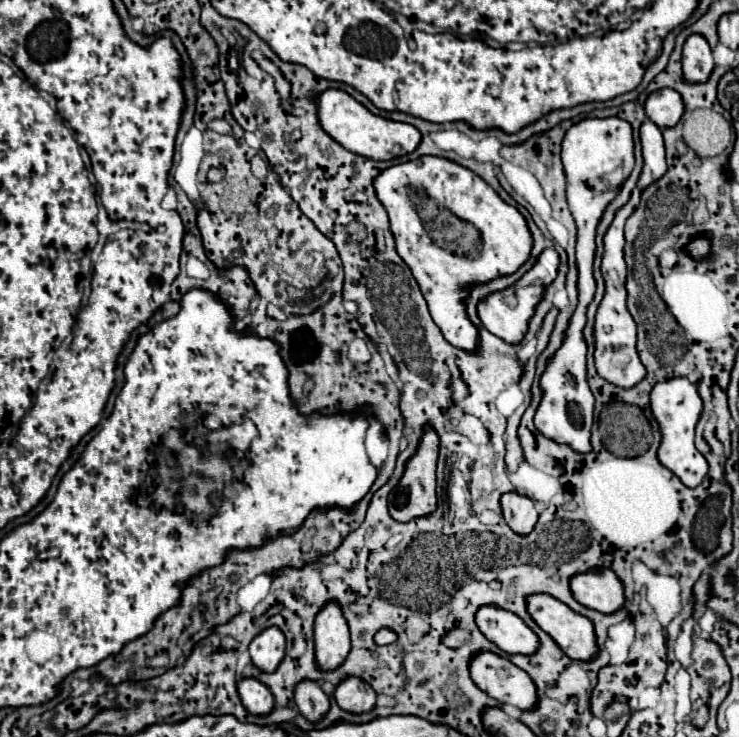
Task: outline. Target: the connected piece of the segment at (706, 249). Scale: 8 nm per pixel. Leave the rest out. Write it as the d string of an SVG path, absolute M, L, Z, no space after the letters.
M698 237L688 245L688 251L694 257L706 257L706 255L710 255L710 241L706 237Z

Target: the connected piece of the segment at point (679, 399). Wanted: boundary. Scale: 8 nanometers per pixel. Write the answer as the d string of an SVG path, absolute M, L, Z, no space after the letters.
M684 377L658 383L650 393L650 407L662 429L662 445L658 449L658 459L668 467L686 487L696 487L708 473L708 463L704 455L694 445L694 429L702 413L702 399L698 387Z

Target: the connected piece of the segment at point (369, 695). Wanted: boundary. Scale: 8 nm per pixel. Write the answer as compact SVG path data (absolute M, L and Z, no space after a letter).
M348 677L346 681L342 681L336 687L334 697L338 705L348 713L368 713L376 707L376 691L366 685L366 681L356 677Z

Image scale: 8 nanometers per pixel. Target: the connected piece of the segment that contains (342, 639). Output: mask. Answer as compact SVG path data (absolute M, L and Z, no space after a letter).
M334 601L322 609L314 625L316 665L322 671L332 671L344 663L350 653L350 633L342 611Z

